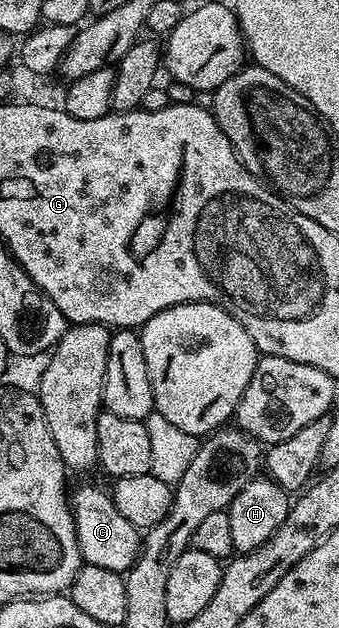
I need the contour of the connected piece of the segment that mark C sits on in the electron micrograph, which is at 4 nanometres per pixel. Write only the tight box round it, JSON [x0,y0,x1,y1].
[70,483,143,572]

